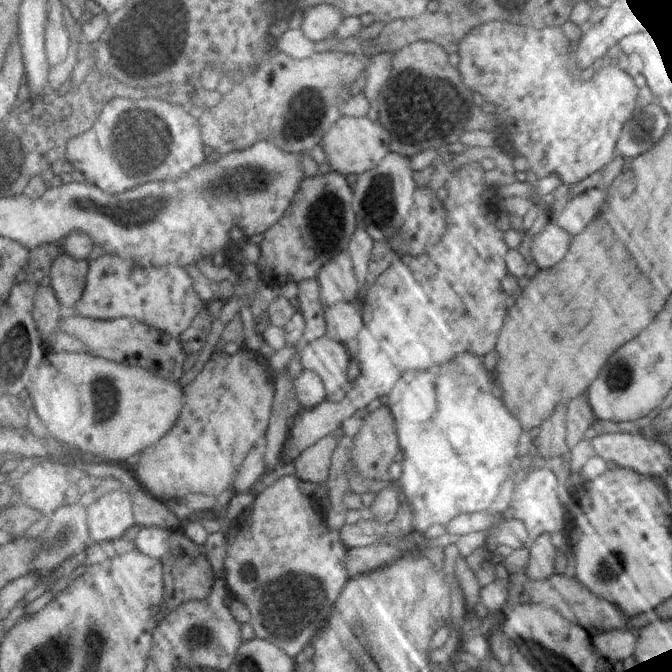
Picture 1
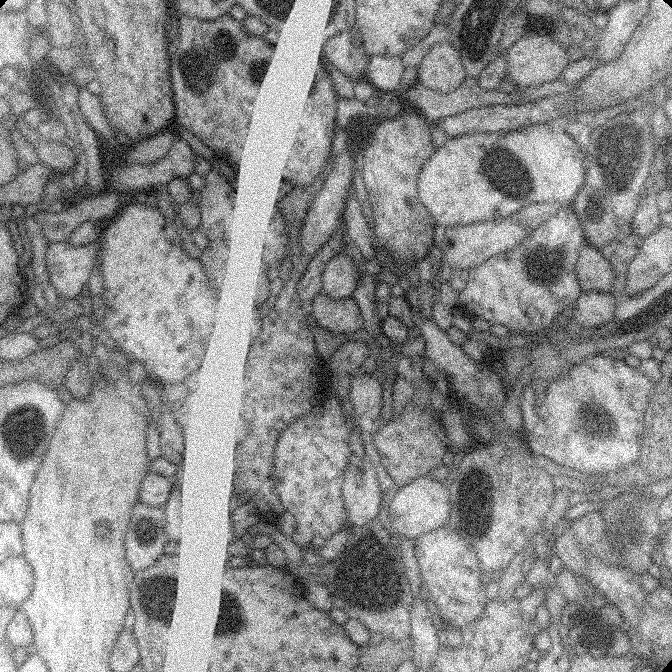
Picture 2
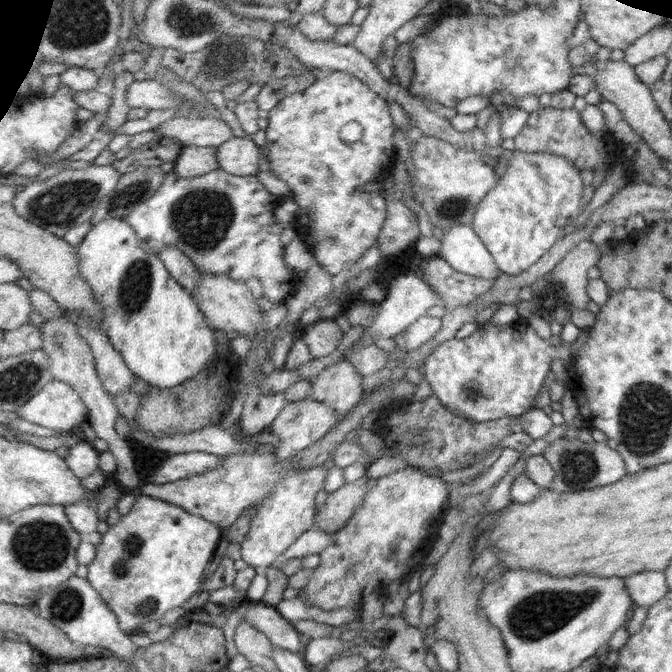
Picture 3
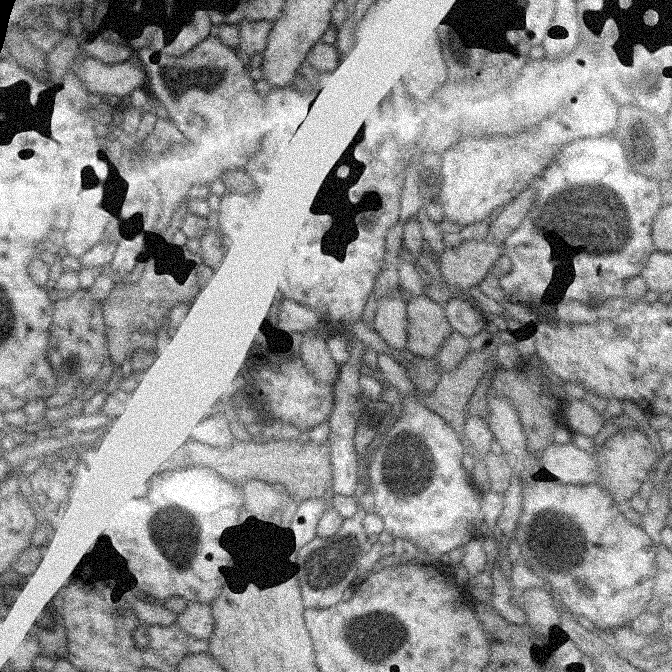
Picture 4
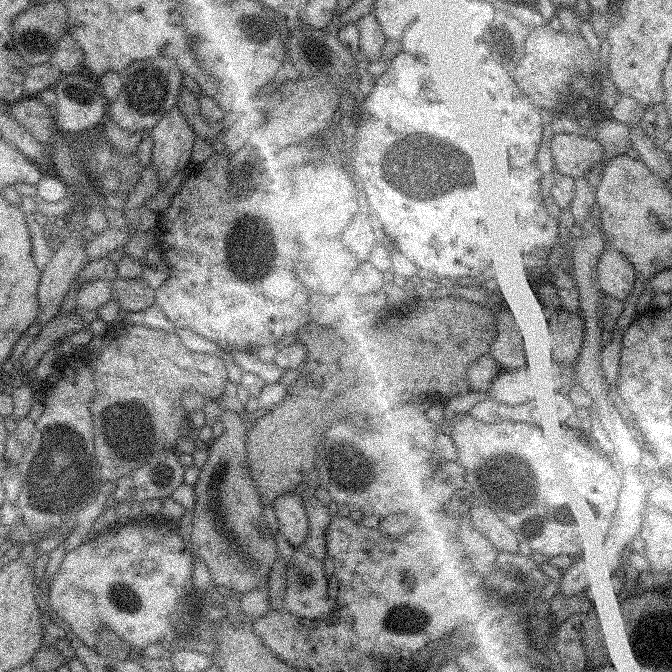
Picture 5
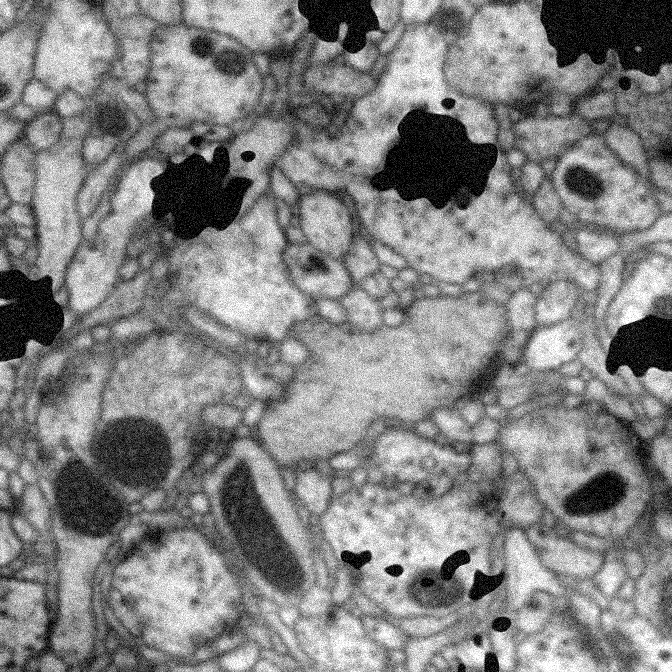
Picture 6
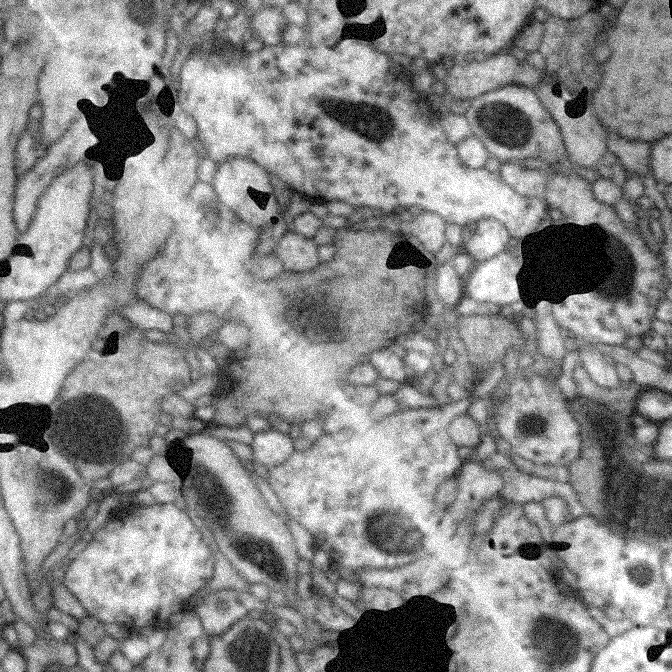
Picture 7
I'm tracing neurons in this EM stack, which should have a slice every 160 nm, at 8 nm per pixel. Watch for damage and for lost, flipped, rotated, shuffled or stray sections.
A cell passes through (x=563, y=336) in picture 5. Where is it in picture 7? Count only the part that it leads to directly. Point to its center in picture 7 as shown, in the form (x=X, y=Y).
(x=491, y=237)

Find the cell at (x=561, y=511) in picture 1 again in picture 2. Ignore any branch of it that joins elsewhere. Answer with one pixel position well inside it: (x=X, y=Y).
(x=68, y=269)

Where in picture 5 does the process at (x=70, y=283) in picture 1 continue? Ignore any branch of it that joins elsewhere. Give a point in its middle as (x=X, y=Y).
(x=573, y=156)

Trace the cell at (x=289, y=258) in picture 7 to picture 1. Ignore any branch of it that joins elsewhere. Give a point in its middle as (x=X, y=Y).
(x=328, y=358)

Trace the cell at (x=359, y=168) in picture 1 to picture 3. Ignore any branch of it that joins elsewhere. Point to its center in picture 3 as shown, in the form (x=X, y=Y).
(x=462, y=249)

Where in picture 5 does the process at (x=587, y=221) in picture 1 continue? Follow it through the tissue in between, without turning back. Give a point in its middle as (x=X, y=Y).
(x=306, y=596)

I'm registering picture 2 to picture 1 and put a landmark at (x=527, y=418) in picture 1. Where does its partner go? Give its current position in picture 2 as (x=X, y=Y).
(x=96, y=339)

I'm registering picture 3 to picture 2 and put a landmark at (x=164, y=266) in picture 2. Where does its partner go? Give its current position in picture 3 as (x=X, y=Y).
(x=334, y=568)

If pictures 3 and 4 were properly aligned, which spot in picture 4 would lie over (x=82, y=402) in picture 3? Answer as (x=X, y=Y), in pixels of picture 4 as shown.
(x=427, y=94)

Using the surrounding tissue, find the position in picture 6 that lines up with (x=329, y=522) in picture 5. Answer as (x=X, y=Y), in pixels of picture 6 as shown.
(x=350, y=510)

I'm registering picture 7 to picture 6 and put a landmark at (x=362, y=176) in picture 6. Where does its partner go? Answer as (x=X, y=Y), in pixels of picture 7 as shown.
(x=274, y=121)

